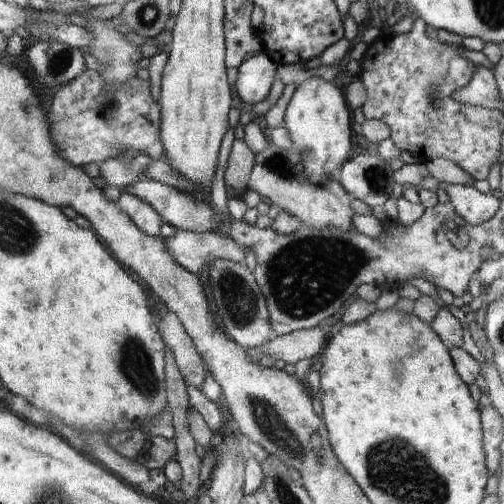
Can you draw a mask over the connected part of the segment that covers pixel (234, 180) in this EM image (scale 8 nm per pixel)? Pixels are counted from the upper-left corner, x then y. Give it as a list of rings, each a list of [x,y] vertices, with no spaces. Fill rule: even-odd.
[[[235,139],[232,144],[224,175],[228,200],[242,197],[248,189],[248,174],[252,172],[255,154],[244,139]]]

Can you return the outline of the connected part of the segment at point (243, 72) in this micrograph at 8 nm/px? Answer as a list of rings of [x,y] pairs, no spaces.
[[[263,51],[250,55],[237,68],[234,91],[247,106],[265,100],[277,76],[277,64]]]

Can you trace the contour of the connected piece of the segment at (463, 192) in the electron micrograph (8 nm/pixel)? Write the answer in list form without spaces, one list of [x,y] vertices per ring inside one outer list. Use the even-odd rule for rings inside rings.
[[[441,181],[438,186],[448,194],[449,203],[458,212],[458,216],[472,226],[484,224],[500,208],[500,201],[496,196],[492,193],[482,193],[473,186]]]

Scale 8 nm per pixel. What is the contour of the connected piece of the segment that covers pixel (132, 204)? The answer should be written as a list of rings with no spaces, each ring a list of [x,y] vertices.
[[[122,188],[120,191],[120,197],[116,201],[116,204],[120,206],[120,210],[125,212],[126,216],[129,216],[130,220],[144,234],[148,234],[148,236],[160,235],[160,226],[162,226],[163,220],[150,204],[146,204],[140,198],[130,196],[130,192],[126,192],[125,188]]]

